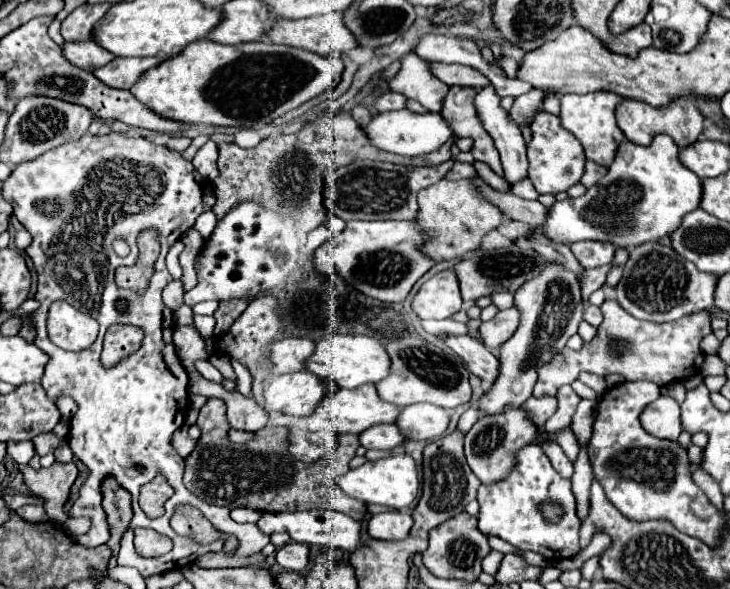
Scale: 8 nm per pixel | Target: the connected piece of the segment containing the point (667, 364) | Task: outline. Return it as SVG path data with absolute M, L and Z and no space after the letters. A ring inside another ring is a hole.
M606 299L600 309L604 313L604 321L598 327L596 337L590 343L582 345L580 351L564 347L564 351L560 351L552 359L552 363L542 365L538 369L538 381L532 391L534 397L542 397L546 393L556 395L558 387L574 383L582 371L600 377L616 373L622 375L626 381L652 381L660 387L670 385L674 381L684 381L700 373L704 355L698 343L704 335L712 333L710 315L706 311L670 323L650 323L632 317L614 299Z

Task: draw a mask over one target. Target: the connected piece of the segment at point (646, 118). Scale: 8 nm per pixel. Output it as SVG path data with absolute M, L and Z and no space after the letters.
M622 97L622 103L616 107L616 121L622 133L626 135L626 139L638 145L648 145L656 133L666 133L674 139L678 147L686 147L700 137L704 117L698 113L696 103L690 97L674 97L674 101L670 101L670 105L664 105L662 109L654 109L652 105L646 105L644 101Z

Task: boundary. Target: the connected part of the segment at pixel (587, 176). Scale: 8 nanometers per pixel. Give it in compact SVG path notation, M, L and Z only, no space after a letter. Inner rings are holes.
M588 161L588 163L586 163L586 171L584 171L580 183L588 189L588 187L592 187L598 179L602 179L602 177L606 175L606 171L608 171L606 167L602 167L602 165L594 163L594 161Z

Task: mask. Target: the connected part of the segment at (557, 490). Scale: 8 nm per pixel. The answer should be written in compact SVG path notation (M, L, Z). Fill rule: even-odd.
M526 445L524 449L518 451L518 465L512 471L512 477L508 477L502 483L494 483L494 485L480 485L478 489L478 503L480 503L480 513L478 513L478 529L484 535L494 535L500 537L504 541L508 541L510 545L522 549L522 551L536 551L540 553L546 561L558 561L558 559L566 559L566 557L574 557L580 553L580 545L578 545L578 529L580 529L580 521L576 517L576 500L572 493L572 484L570 480L562 479L554 467L550 465L550 459L542 453L542 447L538 445ZM540 501L560 501L564 505L564 517L558 525L546 525L546 521L542 519L540 511L538 511L538 503Z

